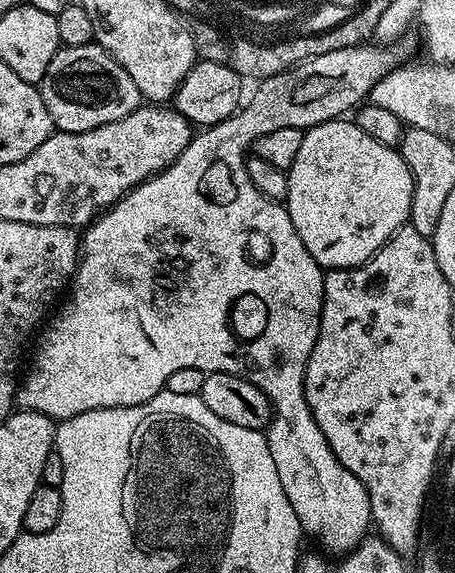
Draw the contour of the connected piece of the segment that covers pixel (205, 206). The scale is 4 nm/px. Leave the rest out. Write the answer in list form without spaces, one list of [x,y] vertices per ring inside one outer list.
[[[407,35],[393,43],[367,43],[356,47],[344,47],[340,51],[328,51],[328,55],[316,55],[316,59],[308,59],[300,63],[294,69],[284,71],[280,75],[272,75],[257,82],[254,94],[249,94],[248,100],[228,119],[224,119],[215,125],[205,126],[201,131],[195,132],[190,138],[188,147],[167,169],[149,177],[144,183],[140,183],[130,193],[124,194],[122,198],[102,216],[94,219],[93,223],[85,226],[80,237],[80,262],[78,272],[72,278],[72,290],[74,297],[66,302],[61,302],[62,310],[55,312],[49,318],[45,326],[46,334],[42,337],[42,349],[34,353],[34,362],[30,370],[25,370],[20,384],[16,389],[16,401],[22,409],[31,409],[37,413],[47,413],[55,422],[67,421],[70,417],[80,415],[84,411],[93,409],[115,409],[116,407],[132,407],[152,399],[161,393],[166,387],[168,375],[175,371],[181,371],[184,367],[196,367],[206,374],[231,373],[237,377],[245,377],[252,382],[272,403],[270,423],[266,426],[266,442],[268,451],[272,451],[272,463],[276,463],[276,471],[280,475],[280,487],[284,487],[284,495],[288,495],[288,503],[292,503],[292,511],[296,511],[296,519],[300,519],[300,527],[307,538],[315,537],[321,548],[330,555],[345,555],[357,549],[361,541],[367,540],[372,529],[372,518],[370,515],[370,496],[348,471],[336,459],[332,447],[328,447],[328,439],[324,439],[324,431],[320,431],[312,411],[308,407],[308,399],[304,395],[304,375],[308,367],[308,359],[312,355],[312,347],[316,347],[316,339],[320,331],[320,319],[322,318],[322,296],[324,295],[324,283],[322,282],[324,270],[321,265],[308,255],[308,247],[296,235],[296,227],[292,227],[292,219],[288,215],[285,204],[281,201],[268,199],[266,195],[260,195],[252,179],[248,179],[246,170],[246,158],[248,147],[253,146],[259,137],[268,135],[268,131],[280,131],[280,127],[292,127],[293,129],[307,130],[312,125],[319,125],[321,121],[329,121],[335,115],[346,115],[350,108],[361,106],[370,91],[384,79],[398,65],[407,60],[406,57],[414,49],[413,36]]]

